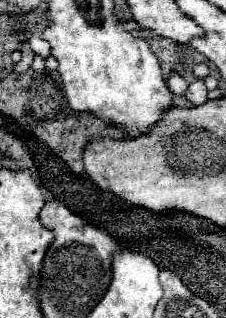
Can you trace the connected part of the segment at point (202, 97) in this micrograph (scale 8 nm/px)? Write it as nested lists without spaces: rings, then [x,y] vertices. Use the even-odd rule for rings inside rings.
[[[203,79],[193,81],[193,83],[189,85],[189,89],[187,89],[185,97],[187,97],[193,105],[203,105],[203,103],[207,101],[207,87],[205,87]]]

